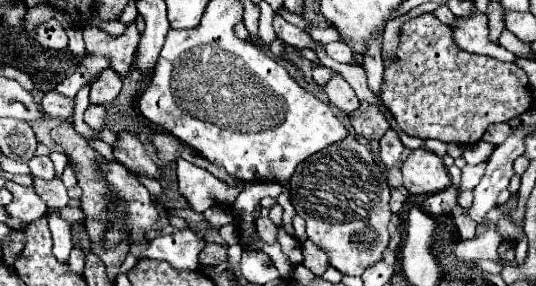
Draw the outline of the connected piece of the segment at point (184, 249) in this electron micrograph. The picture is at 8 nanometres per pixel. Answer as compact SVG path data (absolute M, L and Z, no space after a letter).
M176 231L158 235L142 251L140 259L162 259L176 269L198 269L198 253L204 249L206 241L194 231Z

